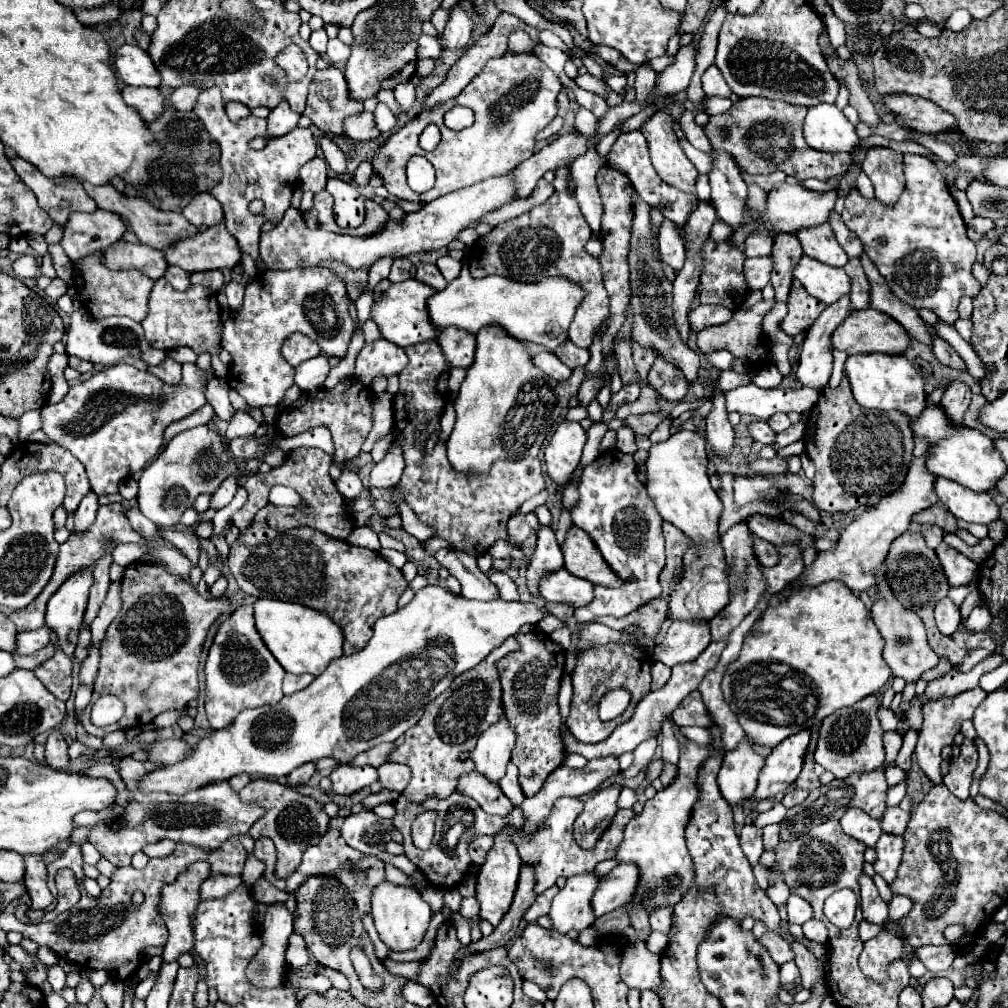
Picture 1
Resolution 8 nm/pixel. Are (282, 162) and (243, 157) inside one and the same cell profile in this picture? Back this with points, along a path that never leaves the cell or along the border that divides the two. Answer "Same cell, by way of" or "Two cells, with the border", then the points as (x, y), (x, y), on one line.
Same cell, by way of (280, 161), (272, 168)

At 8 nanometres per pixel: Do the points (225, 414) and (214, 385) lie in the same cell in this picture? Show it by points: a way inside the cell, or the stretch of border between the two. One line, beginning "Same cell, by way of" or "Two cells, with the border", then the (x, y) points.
Same cell, by way of (221, 400)

